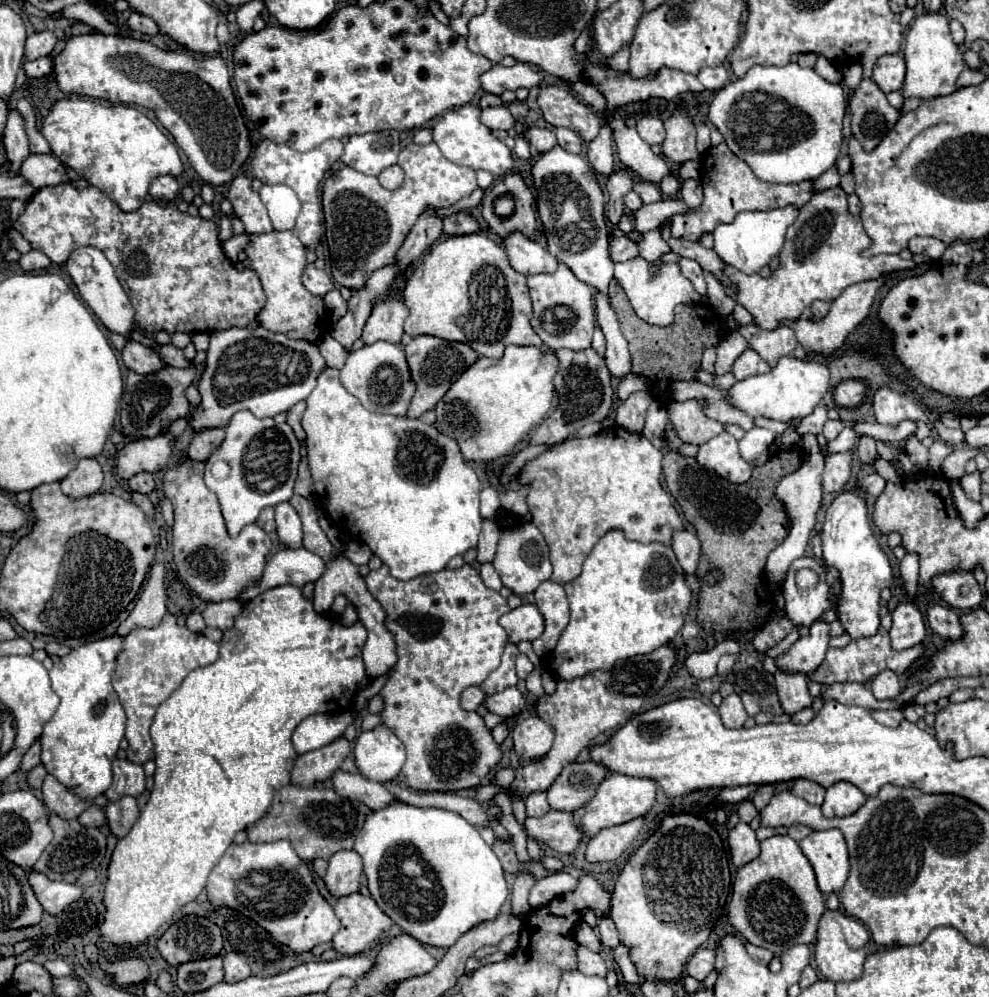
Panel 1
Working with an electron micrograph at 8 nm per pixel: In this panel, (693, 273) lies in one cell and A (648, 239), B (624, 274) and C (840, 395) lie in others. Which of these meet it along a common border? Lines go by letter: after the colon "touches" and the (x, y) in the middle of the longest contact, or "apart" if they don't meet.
A: touches (664, 254)
B: touches (687, 278)
C: apart

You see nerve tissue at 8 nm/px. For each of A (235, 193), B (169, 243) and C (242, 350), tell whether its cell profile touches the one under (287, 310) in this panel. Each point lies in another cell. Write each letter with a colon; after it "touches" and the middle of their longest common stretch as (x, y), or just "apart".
A: touches (262, 233)
B: touches (262, 291)
C: touches (286, 335)

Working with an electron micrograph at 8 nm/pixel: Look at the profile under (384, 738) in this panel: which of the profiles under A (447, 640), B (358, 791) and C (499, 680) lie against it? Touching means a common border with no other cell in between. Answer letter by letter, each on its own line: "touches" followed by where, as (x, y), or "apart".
A: touches (401, 742)
B: touches (368, 778)
C: apart

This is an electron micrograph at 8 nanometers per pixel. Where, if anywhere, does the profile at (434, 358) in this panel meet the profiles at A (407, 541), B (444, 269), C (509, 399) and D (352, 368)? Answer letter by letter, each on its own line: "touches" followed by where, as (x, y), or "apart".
A: touches (412, 417)
B: touches (450, 340)
C: touches (455, 381)
D: touches (411, 378)

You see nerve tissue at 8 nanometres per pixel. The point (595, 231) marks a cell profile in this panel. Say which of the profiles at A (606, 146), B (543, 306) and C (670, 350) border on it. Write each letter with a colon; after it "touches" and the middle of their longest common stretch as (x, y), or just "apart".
A: touches (589, 164)
B: touches (577, 277)
C: touches (608, 288)

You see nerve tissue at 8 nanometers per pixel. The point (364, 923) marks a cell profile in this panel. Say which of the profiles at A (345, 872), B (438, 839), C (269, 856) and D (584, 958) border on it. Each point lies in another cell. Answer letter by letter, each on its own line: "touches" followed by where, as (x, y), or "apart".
A: touches (348, 895)
B: touches (381, 909)
C: touches (340, 923)
D: apart

